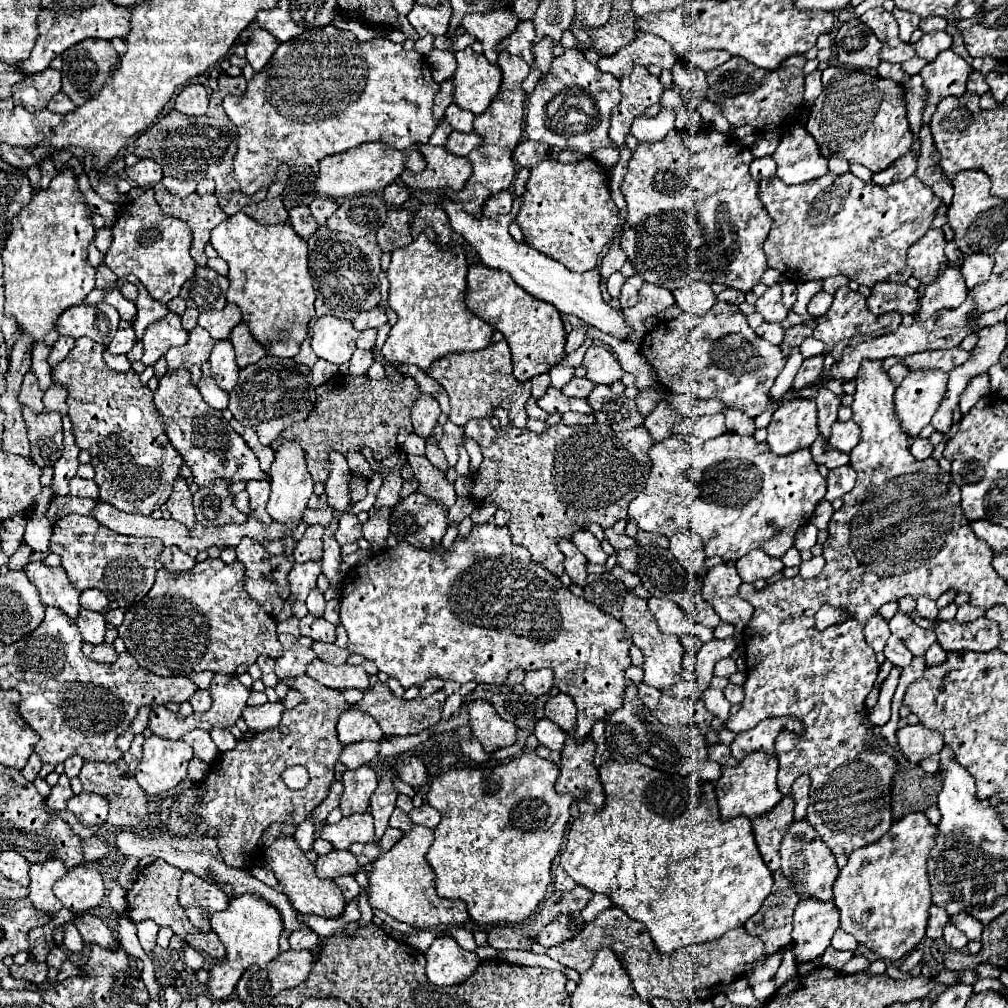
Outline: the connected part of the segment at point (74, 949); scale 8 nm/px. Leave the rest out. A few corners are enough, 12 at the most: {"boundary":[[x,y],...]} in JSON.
{"boundary":[[65,923],[67,951],[81,953],[85,949],[73,923]]}

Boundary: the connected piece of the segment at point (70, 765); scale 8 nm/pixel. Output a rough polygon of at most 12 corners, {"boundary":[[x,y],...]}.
{"boundary":[[69,757],[65,761],[65,775],[77,777],[83,759],[81,757]]}

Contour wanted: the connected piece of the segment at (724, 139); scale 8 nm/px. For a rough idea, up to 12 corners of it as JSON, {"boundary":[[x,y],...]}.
{"boundary":[[715,129],[639,143],[619,241],[637,275],[751,291],[771,217]]}

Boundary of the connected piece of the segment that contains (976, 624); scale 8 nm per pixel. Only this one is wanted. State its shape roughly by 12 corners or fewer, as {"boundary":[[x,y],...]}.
{"boundary":[[987,617],[961,624],[939,621],[937,641],[949,651],[993,651],[999,627],[985,639]]}

